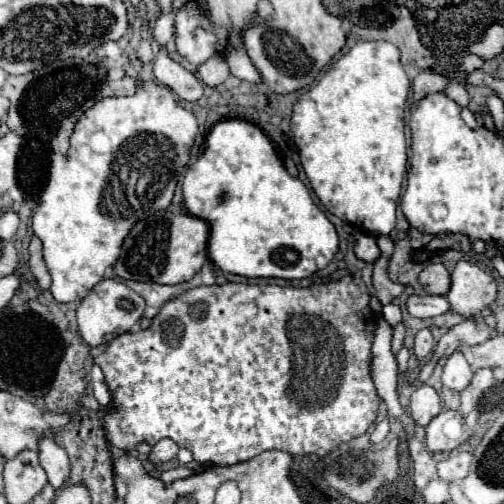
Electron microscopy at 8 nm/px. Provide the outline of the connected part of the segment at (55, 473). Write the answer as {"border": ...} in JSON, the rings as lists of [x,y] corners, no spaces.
{"border":[[[52,438],[40,440],[40,464],[48,474],[48,482],[60,490],[70,478],[70,460],[62,446],[58,446]]]}

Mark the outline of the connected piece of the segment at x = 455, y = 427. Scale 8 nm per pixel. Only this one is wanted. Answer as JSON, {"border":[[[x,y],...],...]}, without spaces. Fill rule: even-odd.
{"border":[[[444,410],[426,426],[426,448],[430,452],[450,452],[468,440],[468,426],[454,410]]]}

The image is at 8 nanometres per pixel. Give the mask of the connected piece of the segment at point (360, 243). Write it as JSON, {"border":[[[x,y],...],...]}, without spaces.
{"border":[[[360,232],[356,236],[356,242],[354,242],[354,252],[360,260],[364,262],[374,262],[378,256],[380,256],[380,248],[376,244],[376,236],[372,234],[366,234],[366,232]]]}

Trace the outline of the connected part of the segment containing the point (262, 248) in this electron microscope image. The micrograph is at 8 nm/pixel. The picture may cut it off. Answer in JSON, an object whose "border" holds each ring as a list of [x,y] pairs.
{"border":[[[232,118],[232,120],[220,120],[212,126],[212,130],[206,136],[206,144],[204,144],[204,152],[202,156],[188,168],[186,176],[184,176],[184,206],[192,216],[198,216],[202,220],[206,220],[206,224],[210,226],[210,240],[208,240],[208,256],[210,260],[228,274],[240,274],[246,278],[281,278],[284,280],[302,280],[312,276],[314,272],[322,270],[328,266],[328,262],[334,258],[334,254],[338,252],[338,234],[334,224],[326,218],[326,214],[312,202],[312,196],[308,192],[308,188],[304,186],[304,182],[300,178],[294,178],[288,174],[288,170],[284,168],[278,152],[274,150],[272,140],[254,124],[240,120],[240,118]]]}

